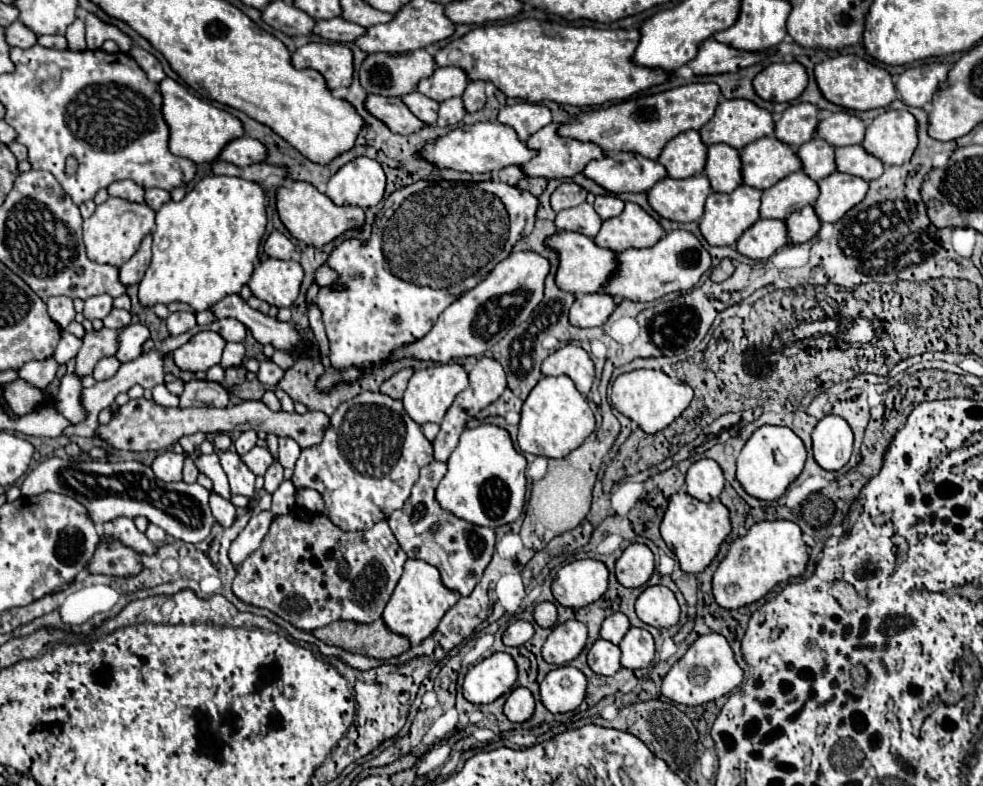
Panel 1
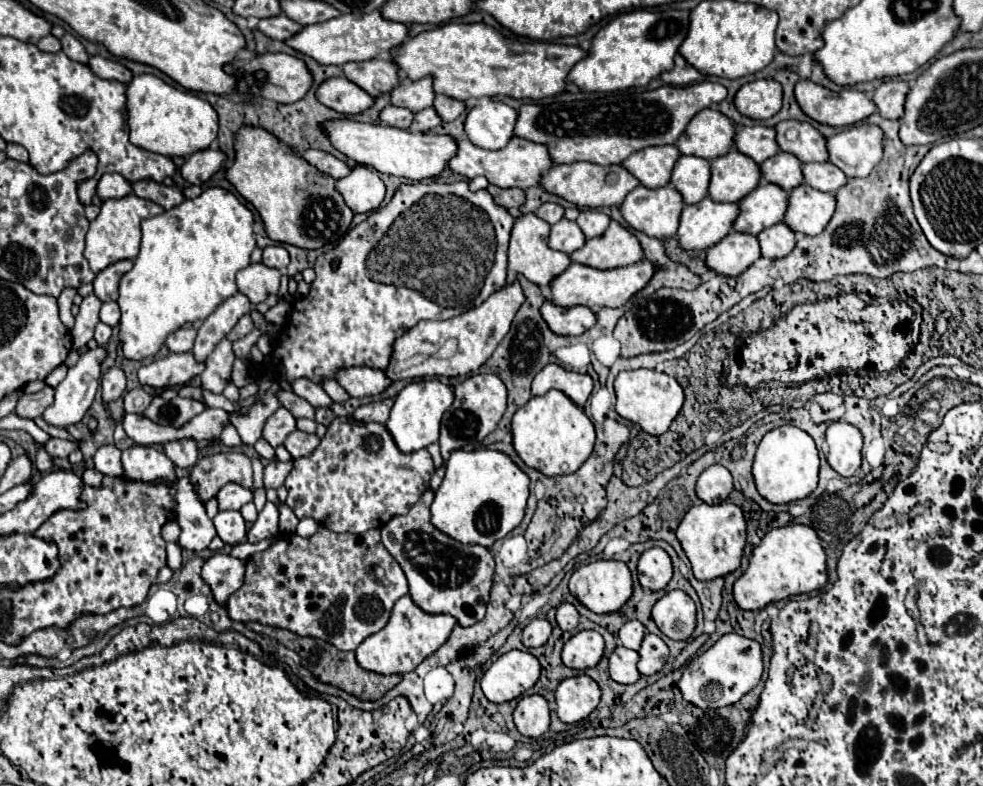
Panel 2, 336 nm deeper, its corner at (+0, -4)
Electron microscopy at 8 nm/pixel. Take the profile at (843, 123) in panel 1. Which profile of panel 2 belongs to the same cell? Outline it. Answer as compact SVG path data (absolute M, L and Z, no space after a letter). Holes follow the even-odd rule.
M786 120L776 126L778 146L784 152L798 156L802 162L826 162L826 138L808 122Z

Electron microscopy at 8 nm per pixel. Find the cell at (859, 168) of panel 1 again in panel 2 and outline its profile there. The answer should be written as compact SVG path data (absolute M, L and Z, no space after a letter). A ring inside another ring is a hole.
M810 162L802 166L802 172L806 184L822 192L836 192L848 182L848 176L832 162Z

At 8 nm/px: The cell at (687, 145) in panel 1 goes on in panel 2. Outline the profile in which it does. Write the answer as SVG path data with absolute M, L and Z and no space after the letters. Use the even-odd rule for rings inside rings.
M652 146L632 154L622 162L646 188L662 188L670 184L674 164L678 162L680 152L676 146Z

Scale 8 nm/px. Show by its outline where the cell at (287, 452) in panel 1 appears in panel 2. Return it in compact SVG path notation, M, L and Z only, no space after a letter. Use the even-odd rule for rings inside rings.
M270 460L268 466L264 468L264 488L278 488L284 484L288 472L292 470L292 462L280 462L280 460Z

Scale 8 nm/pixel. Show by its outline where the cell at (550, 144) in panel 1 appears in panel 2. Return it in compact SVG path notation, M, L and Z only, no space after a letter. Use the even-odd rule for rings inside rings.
M514 136L506 148L500 150L484 150L474 146L468 138L458 140L458 154L450 160L450 170L458 172L462 176L468 178L476 178L480 174L484 174L488 178L490 184L500 186L500 188L522 188L528 190L532 186L538 186L544 178L544 174L554 166L548 148L536 142L530 142L526 138L518 138Z

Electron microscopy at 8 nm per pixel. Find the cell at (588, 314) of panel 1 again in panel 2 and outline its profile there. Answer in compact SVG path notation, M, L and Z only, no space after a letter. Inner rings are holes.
M548 300L544 302L540 312L542 312L542 318L548 322L550 330L562 336L580 336L596 324L596 314L586 306L562 308Z

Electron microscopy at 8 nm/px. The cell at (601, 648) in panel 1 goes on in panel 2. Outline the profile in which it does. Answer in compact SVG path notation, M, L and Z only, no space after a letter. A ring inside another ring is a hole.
M616 646L616 650L608 658L608 670L612 680L618 684L634 684L640 678L636 662L638 662L638 652L628 650L624 646Z

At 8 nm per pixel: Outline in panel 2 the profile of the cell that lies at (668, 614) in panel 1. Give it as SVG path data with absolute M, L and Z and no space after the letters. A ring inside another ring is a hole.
M670 590L654 604L652 618L668 638L688 640L696 626L694 600L684 590Z

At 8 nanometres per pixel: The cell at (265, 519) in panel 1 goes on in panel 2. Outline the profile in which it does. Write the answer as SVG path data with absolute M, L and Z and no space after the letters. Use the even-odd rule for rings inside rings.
M216 552L206 560L202 568L202 578L210 584L218 604L224 606L230 594L234 594L242 586L244 566L244 560L234 558L226 552Z

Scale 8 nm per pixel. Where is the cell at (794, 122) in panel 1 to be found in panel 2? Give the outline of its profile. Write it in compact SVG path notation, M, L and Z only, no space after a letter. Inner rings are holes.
M760 124L750 126L750 128L746 128L746 126L738 128L734 142L742 154L750 156L758 164L772 158L780 150L780 146L776 142L776 130L768 128L768 126L760 126Z

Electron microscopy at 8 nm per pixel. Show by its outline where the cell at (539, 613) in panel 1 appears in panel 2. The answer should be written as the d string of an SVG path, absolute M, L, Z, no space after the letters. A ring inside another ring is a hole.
M560 604L556 608L556 622L562 630L574 630L576 624L578 624L578 612L572 604Z

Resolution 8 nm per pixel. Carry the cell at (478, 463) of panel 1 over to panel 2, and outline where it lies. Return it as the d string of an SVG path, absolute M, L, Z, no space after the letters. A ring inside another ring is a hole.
M456 450L446 468L446 476L432 502L432 524L462 544L490 548L496 540L512 532L524 518L530 478L516 462L500 450Z

